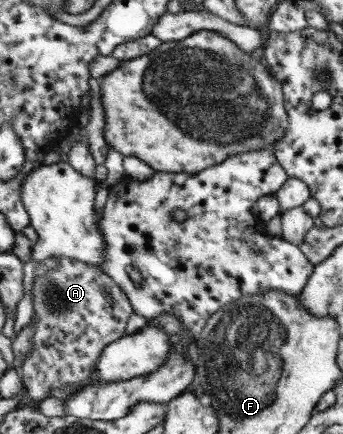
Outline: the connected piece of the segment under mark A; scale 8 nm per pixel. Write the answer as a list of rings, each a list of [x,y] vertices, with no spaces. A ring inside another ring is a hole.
[[[66,257],[60,258],[58,267],[50,266],[48,273],[35,277],[31,289],[34,310],[32,322],[36,324],[32,337],[34,347],[19,371],[23,383],[28,388],[28,399],[25,402],[40,406],[42,401],[51,396],[52,389],[72,391],[92,382],[95,367],[99,366],[104,349],[126,335],[124,330],[128,326],[128,320],[136,311],[128,298],[128,293],[124,292],[124,289],[104,270]]]

